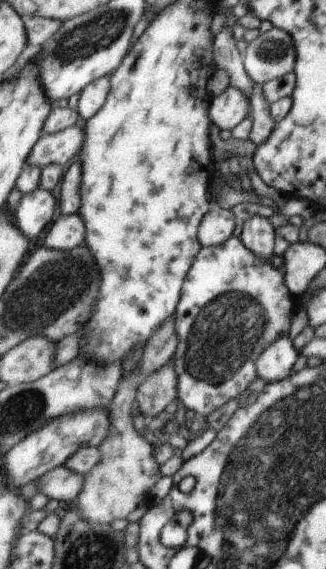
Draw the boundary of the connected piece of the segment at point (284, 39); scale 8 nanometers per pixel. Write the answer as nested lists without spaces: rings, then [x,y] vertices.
[[[277,26],[249,43],[245,55],[248,74],[262,85],[295,72],[299,61],[293,35]]]

